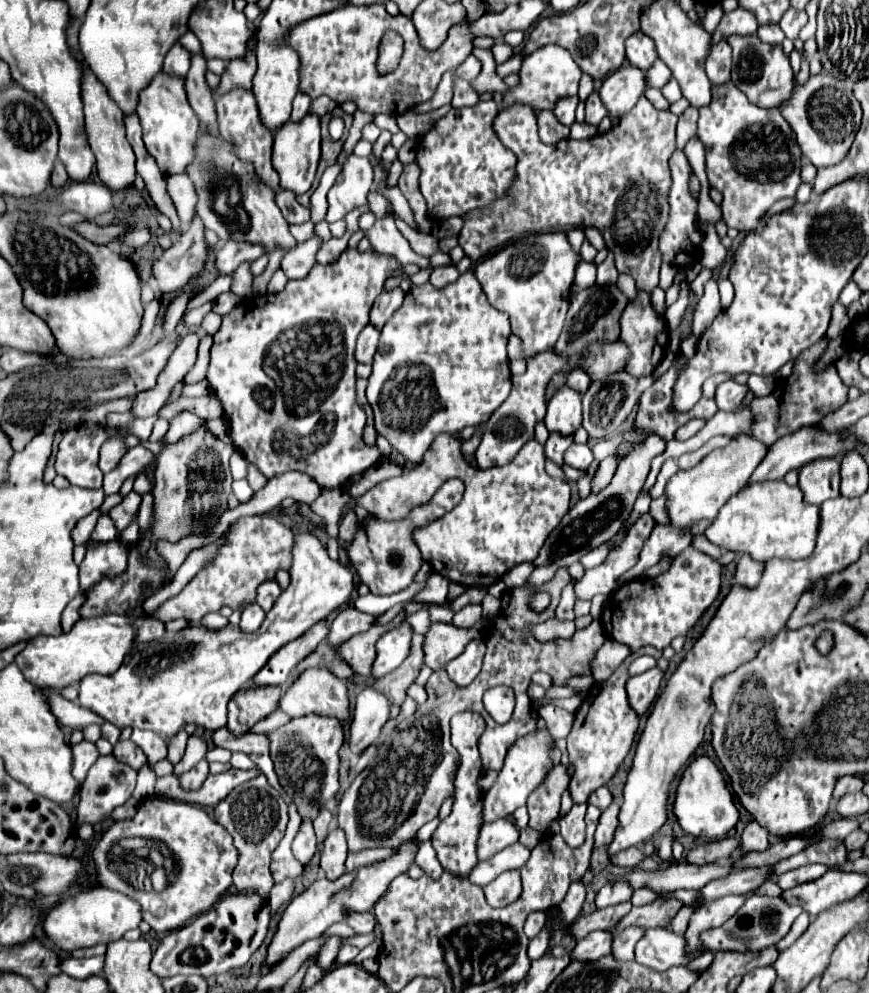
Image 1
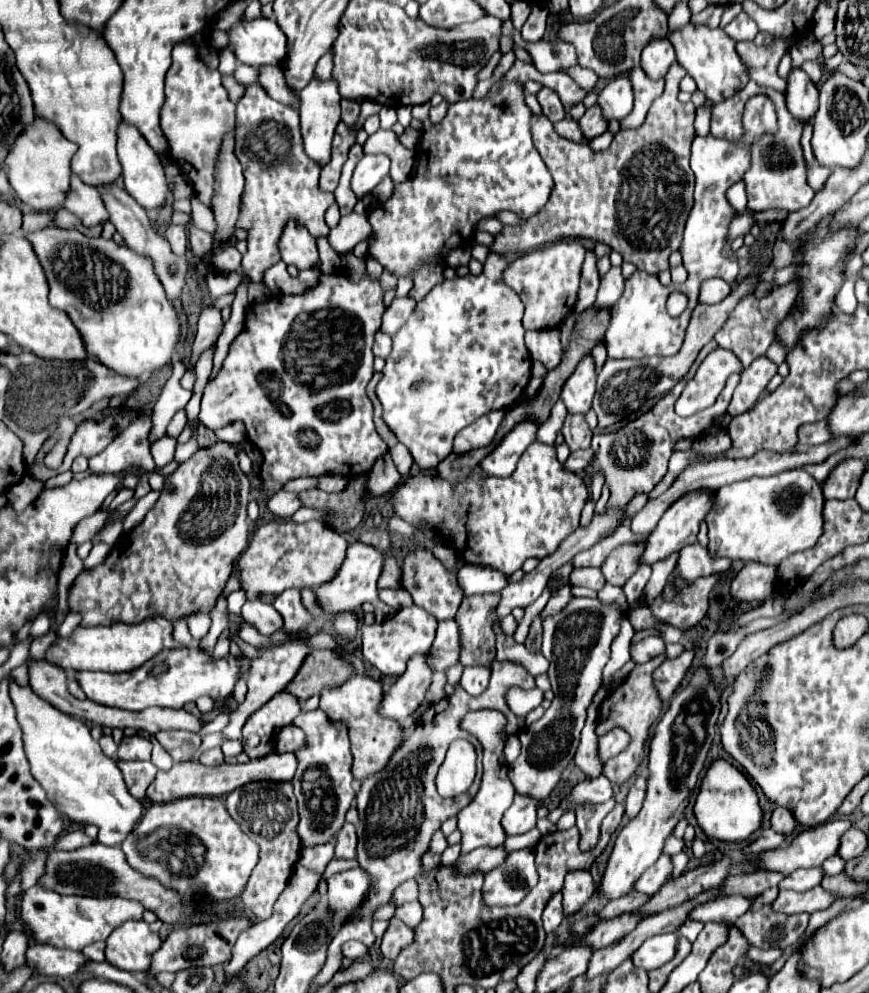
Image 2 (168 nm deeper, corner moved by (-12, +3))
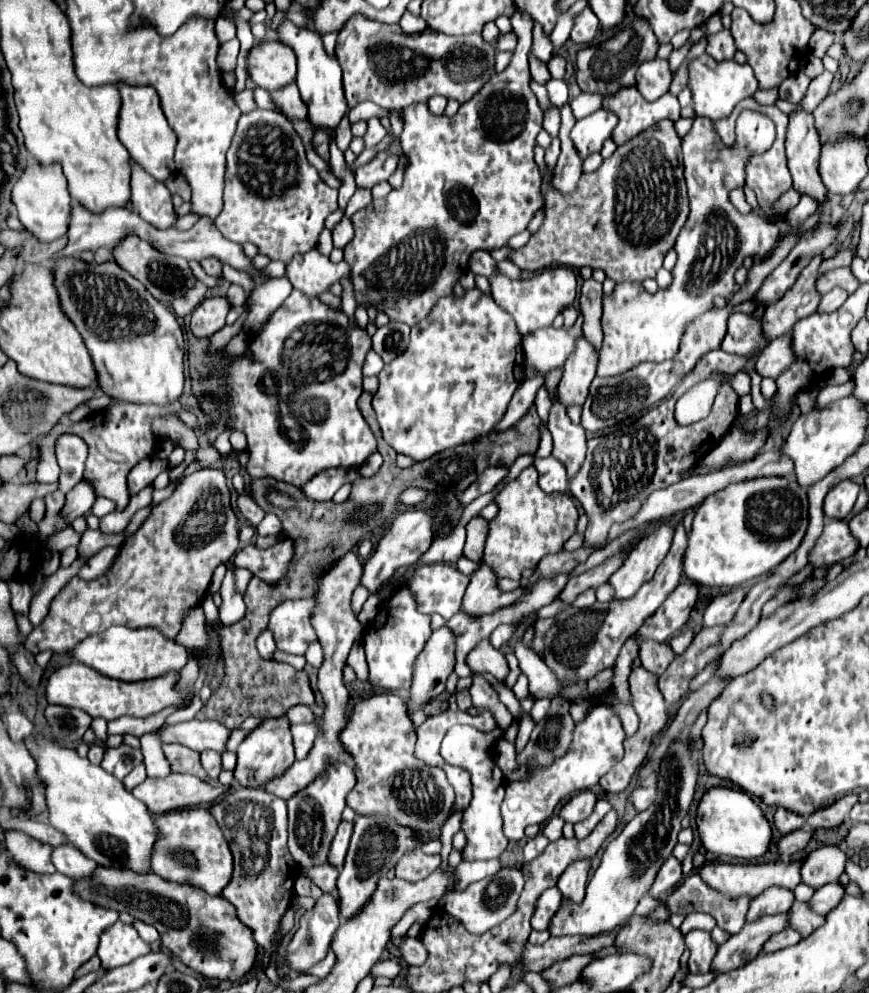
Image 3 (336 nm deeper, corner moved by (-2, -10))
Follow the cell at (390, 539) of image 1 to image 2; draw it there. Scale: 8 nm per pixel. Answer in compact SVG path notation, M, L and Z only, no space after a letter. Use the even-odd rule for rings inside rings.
M410 549L406 559L404 559L404 565L402 565L402 587L412 595L414 603L426 611L430 611L438 621L442 619L454 619L460 603L462 603L462 597L464 597L464 591L460 589L458 581L456 581L456 573L458 569L464 565L459 557L456 561L456 569L454 571L448 571L440 559L436 559L430 551L426 549Z

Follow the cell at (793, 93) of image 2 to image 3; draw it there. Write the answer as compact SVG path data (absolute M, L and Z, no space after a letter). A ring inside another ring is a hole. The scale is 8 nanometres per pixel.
M806 110L792 112L786 132L786 156L788 170L794 180L794 188L800 194L808 194L818 202L824 200L826 188L816 172L816 160L820 156L820 136L814 128L814 118Z

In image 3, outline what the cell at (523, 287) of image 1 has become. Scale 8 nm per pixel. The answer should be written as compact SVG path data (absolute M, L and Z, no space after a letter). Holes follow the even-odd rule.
M568 266L546 268L526 280L508 280L506 276L500 276L494 270L490 270L488 278L492 278L490 284L492 284L496 304L500 304L506 312L510 312L510 316L514 318L522 336L528 336L538 328L550 326L554 322L554 318L566 306L570 306L576 298L576 272Z

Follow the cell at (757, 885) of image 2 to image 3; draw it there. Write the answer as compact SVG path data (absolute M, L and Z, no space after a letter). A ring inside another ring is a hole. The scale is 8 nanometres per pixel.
M690 874L680 886L676 886L666 904L672 914L692 914L706 912L716 918L718 926L730 934L740 932L746 922L746 912L752 898L738 896L730 898L722 892L710 888L698 874Z

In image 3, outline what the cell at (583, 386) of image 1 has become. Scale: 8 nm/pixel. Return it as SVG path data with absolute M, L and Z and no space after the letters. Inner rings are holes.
M594 278L584 280L580 288L580 312L584 318L582 330L584 338L594 346L594 350L600 350L602 346L602 328L600 328L600 312L602 312L602 284Z

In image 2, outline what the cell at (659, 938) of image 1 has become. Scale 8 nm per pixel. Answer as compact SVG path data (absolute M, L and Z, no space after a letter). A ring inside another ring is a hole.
M676 933L654 935L654 937L646 939L642 943L642 947L638 947L638 951L634 951L634 955L630 959L634 961L636 967L642 967L646 971L658 969L658 967L662 967L664 963L668 963L674 957L676 943L678 943Z

